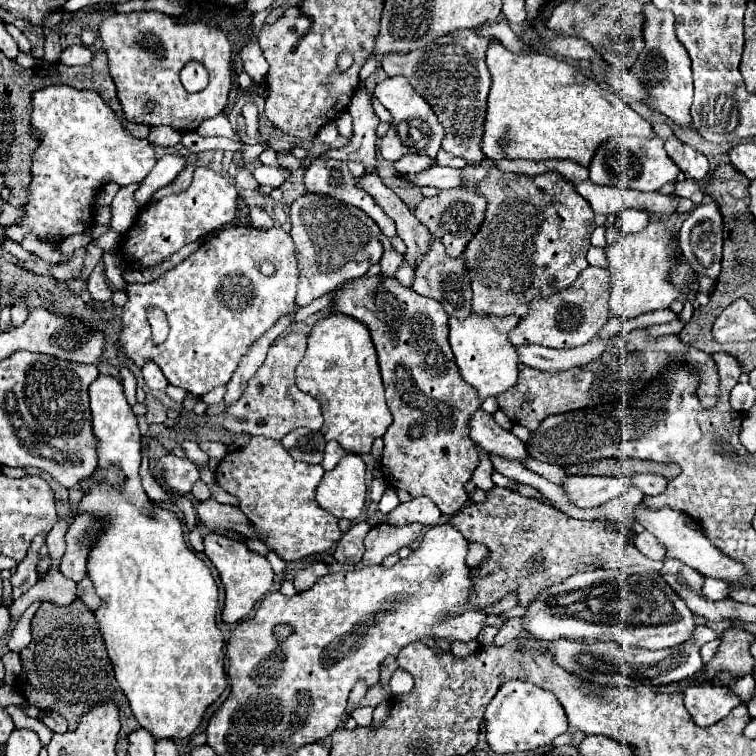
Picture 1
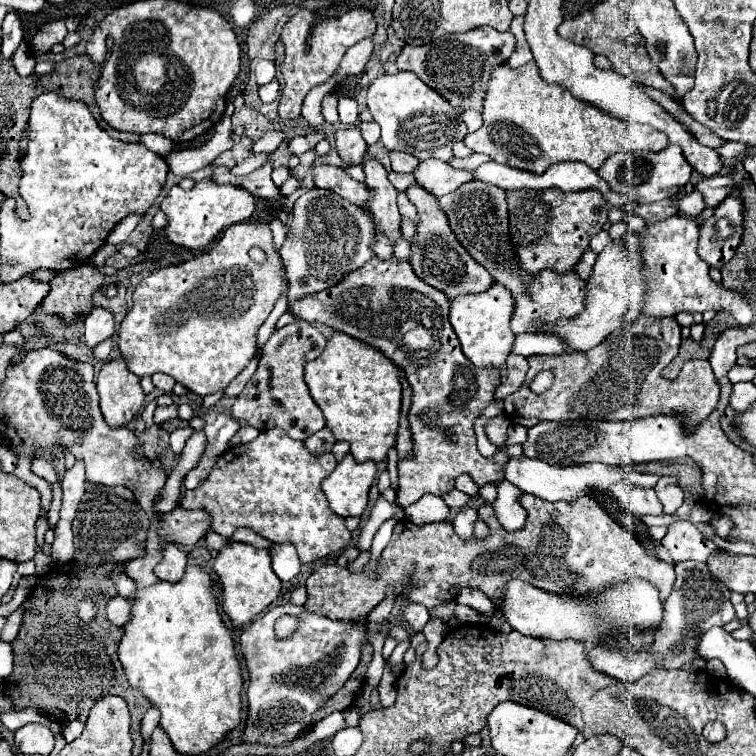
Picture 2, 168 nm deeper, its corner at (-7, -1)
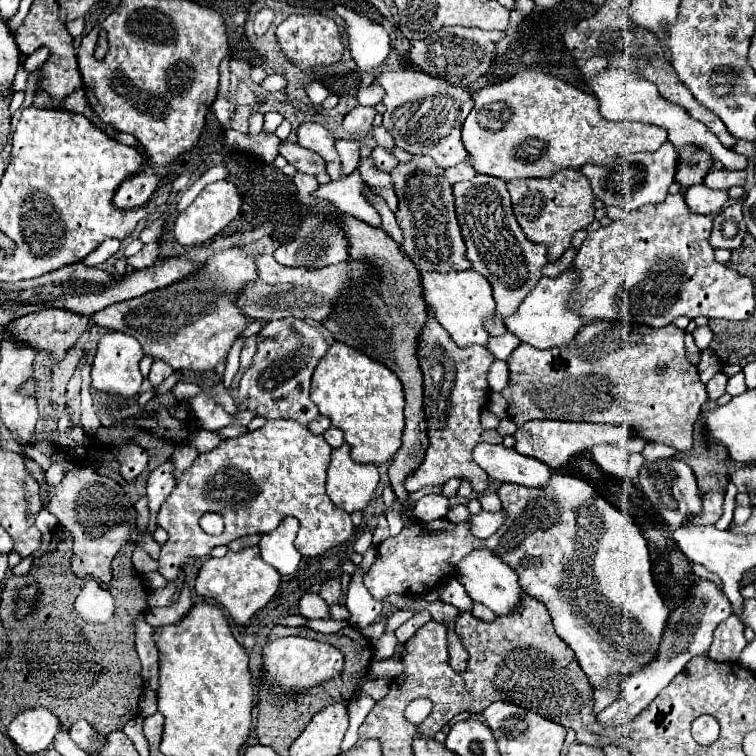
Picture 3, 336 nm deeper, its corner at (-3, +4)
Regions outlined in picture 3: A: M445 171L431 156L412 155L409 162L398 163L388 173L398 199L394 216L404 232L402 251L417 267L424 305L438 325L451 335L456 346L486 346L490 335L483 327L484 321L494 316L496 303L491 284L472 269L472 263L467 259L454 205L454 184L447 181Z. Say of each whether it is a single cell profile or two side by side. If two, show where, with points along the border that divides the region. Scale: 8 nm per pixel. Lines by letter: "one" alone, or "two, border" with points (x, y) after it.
A: two, border (471, 269), (444, 271), (417, 271)

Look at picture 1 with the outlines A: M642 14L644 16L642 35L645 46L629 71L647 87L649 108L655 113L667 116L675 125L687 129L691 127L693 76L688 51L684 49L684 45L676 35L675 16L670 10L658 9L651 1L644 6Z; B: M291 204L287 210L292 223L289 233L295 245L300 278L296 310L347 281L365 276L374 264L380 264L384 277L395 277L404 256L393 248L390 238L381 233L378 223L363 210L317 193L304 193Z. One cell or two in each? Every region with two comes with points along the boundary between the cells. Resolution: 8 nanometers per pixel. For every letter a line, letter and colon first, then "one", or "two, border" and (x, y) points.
A: one
B: two, border (380, 232), (378, 239), (382, 246), (382, 253), (379, 263)

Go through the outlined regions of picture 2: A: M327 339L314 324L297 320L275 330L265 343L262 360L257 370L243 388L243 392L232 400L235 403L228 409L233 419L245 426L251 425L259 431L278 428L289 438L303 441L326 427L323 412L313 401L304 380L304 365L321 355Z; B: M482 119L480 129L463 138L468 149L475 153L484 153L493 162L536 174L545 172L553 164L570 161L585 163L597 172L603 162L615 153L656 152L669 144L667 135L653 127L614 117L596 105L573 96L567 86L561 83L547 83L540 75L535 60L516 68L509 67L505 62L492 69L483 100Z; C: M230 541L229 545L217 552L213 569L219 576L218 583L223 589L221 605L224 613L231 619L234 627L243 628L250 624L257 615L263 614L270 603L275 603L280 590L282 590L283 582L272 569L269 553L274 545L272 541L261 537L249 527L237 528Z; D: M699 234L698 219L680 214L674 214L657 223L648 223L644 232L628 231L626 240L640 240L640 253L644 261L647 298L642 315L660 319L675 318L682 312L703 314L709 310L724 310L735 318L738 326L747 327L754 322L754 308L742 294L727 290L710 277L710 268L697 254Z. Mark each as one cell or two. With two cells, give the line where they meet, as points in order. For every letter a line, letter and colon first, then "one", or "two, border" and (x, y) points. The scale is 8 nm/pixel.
A: one
B: one
C: two, border (231, 541), (247, 542), (255, 547), (268, 550)
D: one

